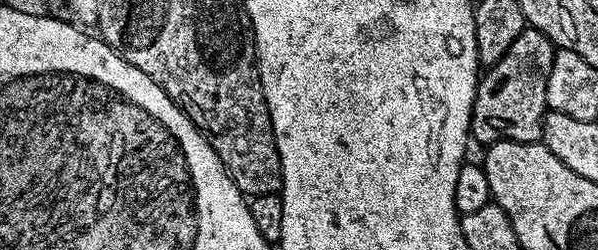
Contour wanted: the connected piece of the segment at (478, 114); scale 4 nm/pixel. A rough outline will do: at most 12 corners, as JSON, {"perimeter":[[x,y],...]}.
{"perimeter":[[526,28],[480,75],[474,143],[541,141],[555,47]]}

